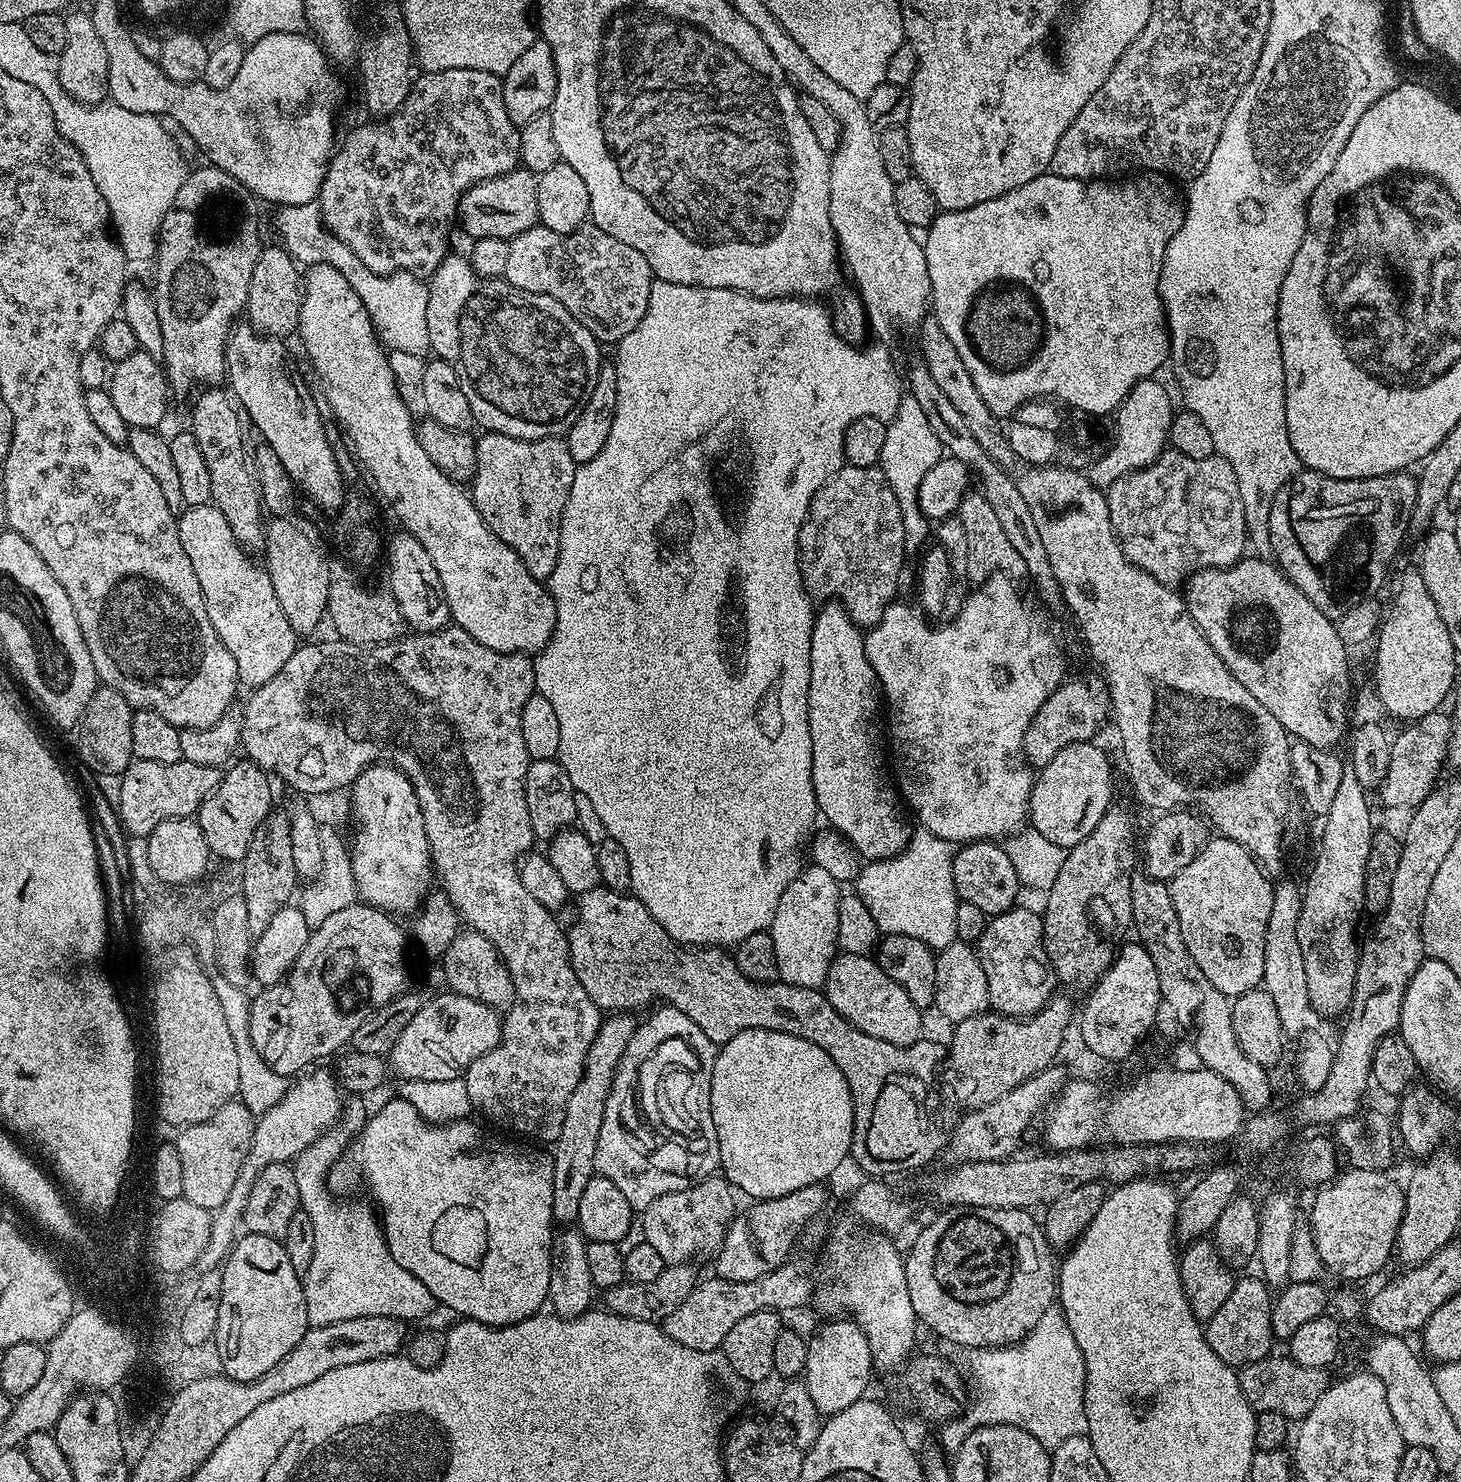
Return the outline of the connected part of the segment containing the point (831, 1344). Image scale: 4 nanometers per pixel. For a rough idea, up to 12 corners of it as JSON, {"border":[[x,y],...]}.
{"border":[[832,1318],[807,1337],[802,1383],[827,1418],[865,1399],[866,1334]]}

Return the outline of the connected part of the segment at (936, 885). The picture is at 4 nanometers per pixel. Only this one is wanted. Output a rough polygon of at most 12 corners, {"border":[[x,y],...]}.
{"border":[[917,827],[854,892],[881,933],[956,941],[953,841]]}

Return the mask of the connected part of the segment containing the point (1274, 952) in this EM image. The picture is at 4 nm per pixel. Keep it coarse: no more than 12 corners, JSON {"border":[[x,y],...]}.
{"border":[[1279,884],[1266,926],[1262,986],[1280,1031],[1313,1019],[1298,944],[1301,885]]}

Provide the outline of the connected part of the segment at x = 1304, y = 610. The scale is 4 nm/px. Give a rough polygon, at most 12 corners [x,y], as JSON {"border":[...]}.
{"border":[[1275,563],[1193,572],[1190,618],[1289,737],[1350,732],[1349,649]]}

